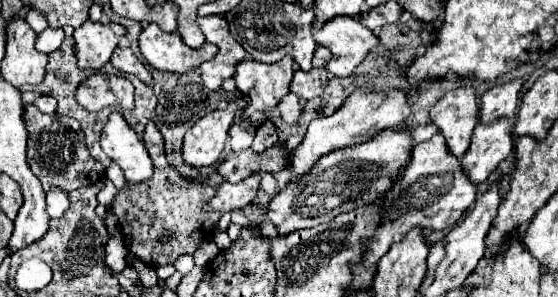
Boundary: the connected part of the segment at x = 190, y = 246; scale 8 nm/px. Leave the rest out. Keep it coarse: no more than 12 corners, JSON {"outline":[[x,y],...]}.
{"outline":[[150,120],[154,176],[112,202],[146,266],[192,254],[214,232],[214,188],[176,172]]}

